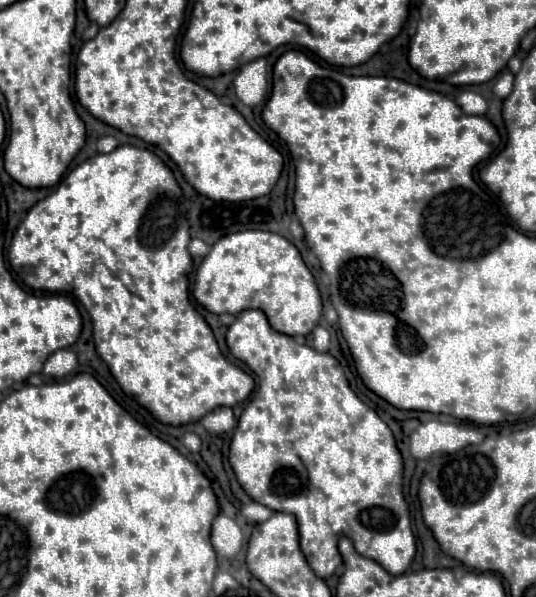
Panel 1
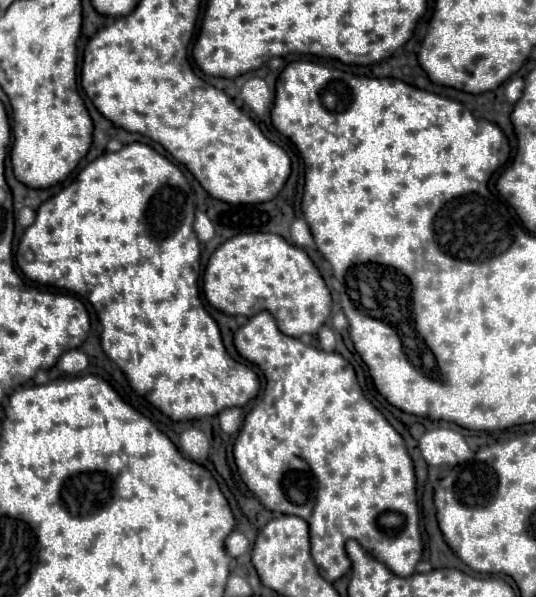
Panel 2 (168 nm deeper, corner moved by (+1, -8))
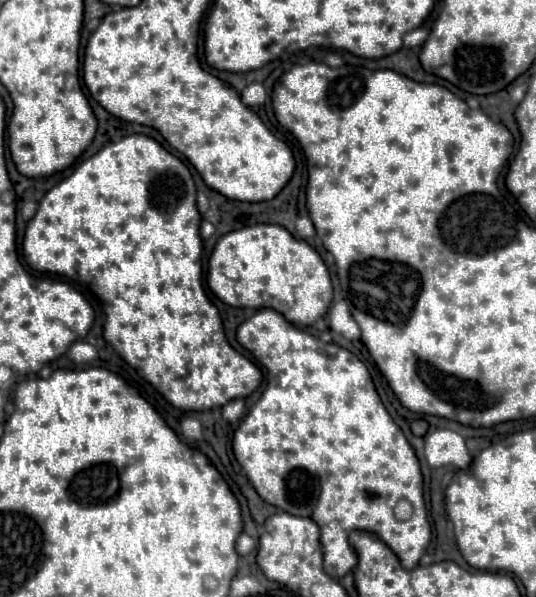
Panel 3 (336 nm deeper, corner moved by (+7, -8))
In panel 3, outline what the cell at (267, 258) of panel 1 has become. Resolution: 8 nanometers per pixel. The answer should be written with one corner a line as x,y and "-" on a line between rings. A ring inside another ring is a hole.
273,224
247,226
221,236
209,258
207,286
229,306
275,308
299,328
315,324
333,298
331,278
321,256
305,240
297,240
283,226

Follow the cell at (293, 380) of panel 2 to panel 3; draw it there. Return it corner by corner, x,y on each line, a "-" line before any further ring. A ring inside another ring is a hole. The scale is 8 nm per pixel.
271,308
257,310
253,318
245,320
237,328
237,342
267,368
267,388
233,434
233,454
245,474
259,476
259,464
271,460
275,452
299,456
299,464
307,464
307,468
315,472
315,512
311,512
311,520
319,526
323,570
331,578
343,578
357,564
357,556
347,542
353,530
375,532
397,554
401,566
413,570
431,540
423,502
423,476
413,448
381,404
365,364
349,350
337,344
323,344
301,328
289,324
-
401,498
409,500
413,506
413,516
405,522
399,522
393,516
393,508

